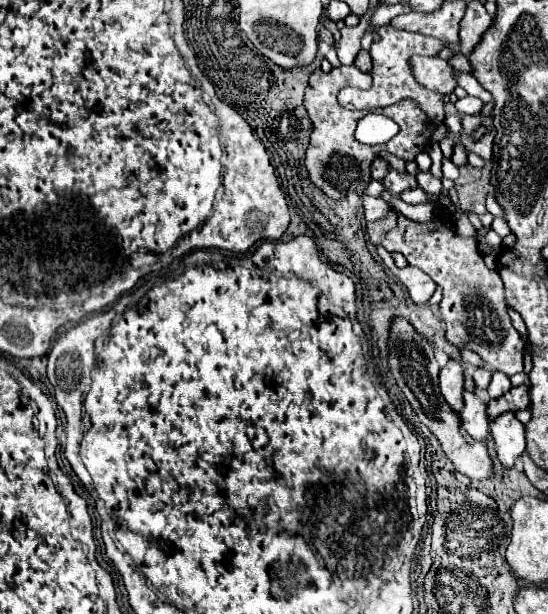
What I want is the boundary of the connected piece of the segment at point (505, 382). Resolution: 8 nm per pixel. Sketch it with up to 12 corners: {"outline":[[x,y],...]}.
{"outline":[[492,375],[488,393],[492,399],[504,395],[512,387],[510,377]]}

